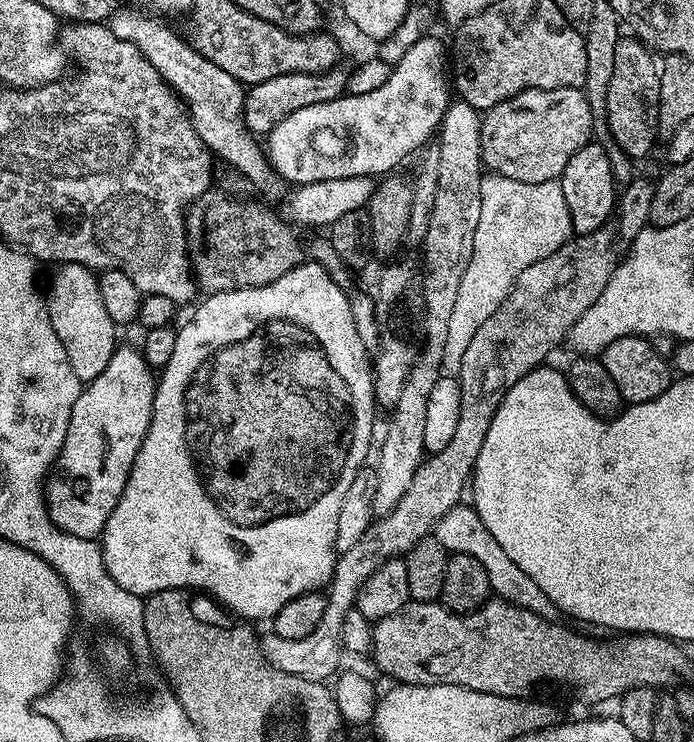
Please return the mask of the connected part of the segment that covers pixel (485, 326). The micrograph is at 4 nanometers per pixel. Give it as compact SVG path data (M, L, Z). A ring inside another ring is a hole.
M634 178L623 185L614 212L614 225L624 240L616 240L609 248L600 248L597 252L580 252L581 241L572 238L554 250L554 254L522 270L506 302L502 302L502 306L498 306L498 310L478 326L478 334L474 334L470 346L466 346L466 354L462 354L458 369L462 414L454 429L454 438L450 438L450 446L429 455L414 474L409 489L396 508L369 528L365 539L354 542L350 550L337 555L336 568L328 586L326 614L314 632L300 640L282 638L273 631L261 637L264 656L272 666L298 678L321 682L331 681L337 675L336 667L340 664L340 652L344 647L344 624L356 607L360 591L387 560L395 560L411 552L451 508L461 503L460 495L473 479L476 459L482 450L482 442L486 442L486 430L490 430L490 422L508 388L533 368L541 367L547 361L544 359L565 341L574 322L582 318L598 294L606 290L610 274L614 274L616 265L629 251L636 235L649 223L650 202L654 194L651 179Z

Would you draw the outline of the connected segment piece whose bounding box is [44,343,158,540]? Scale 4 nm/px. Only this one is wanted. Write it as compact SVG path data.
M124 343L117 347L115 354L110 358L110 363L106 365L106 370L102 370L98 378L87 381L72 411L66 442L44 489L48 516L64 532L74 534L83 540L103 537L104 527L126 490L132 468L138 458L138 450L150 430L157 385L157 373L148 365L148 359L144 357L143 351L139 347L131 348Z

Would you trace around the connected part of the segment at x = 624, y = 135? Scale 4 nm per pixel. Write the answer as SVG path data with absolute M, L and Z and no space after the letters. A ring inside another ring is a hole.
M621 38L614 50L614 74L610 78L610 90L606 94L608 125L627 156L633 161L640 159L656 144L658 137L658 106L660 105L660 73L658 60L647 44L639 39Z

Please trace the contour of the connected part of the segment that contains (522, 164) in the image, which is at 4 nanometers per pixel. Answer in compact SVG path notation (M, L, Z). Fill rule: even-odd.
M531 88L487 109L483 117L483 163L497 176L537 184L559 180L566 162L593 139L592 111L579 88Z

